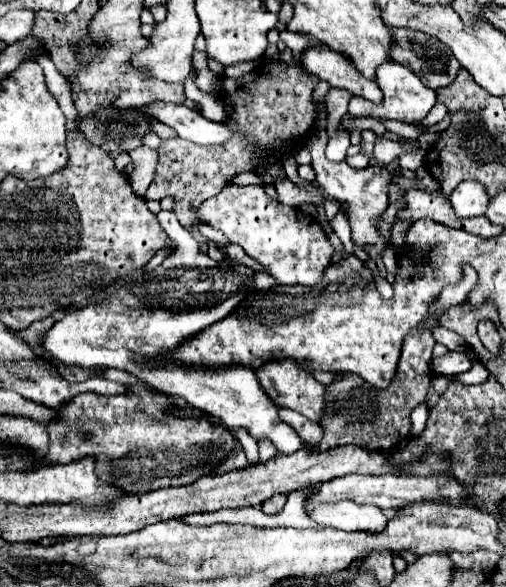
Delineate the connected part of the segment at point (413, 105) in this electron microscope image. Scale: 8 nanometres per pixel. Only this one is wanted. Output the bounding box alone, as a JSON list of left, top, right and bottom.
[348,62,436,124]

